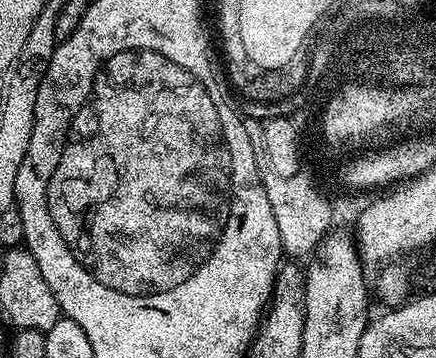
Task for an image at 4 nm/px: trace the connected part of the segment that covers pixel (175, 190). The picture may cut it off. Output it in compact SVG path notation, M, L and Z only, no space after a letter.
M121 47L121 51L105 55L105 59L97 63L93 79L89 79L85 99L77 103L77 111L73 111L69 123L65 123L61 155L57 155L57 163L53 163L49 179L45 179L45 211L49 211L49 227L61 235L61 243L65 243L65 251L73 255L73 263L77 263L97 287L105 287L105 291L113 291L113 295L125 295L125 299L157 299L157 295L173 295L173 291L185 287L185 283L189 283L189 279L193 279L193 275L217 255L217 247L225 243L225 231L229 231L229 219L233 219L233 199L237 199L237 191L233 191L233 151L229 151L225 123L221 123L221 111L217 111L217 103L213 103L213 91L205 87L205 79L201 79L197 71L189 71L185 63L169 59L169 55L157 51L157 47Z

